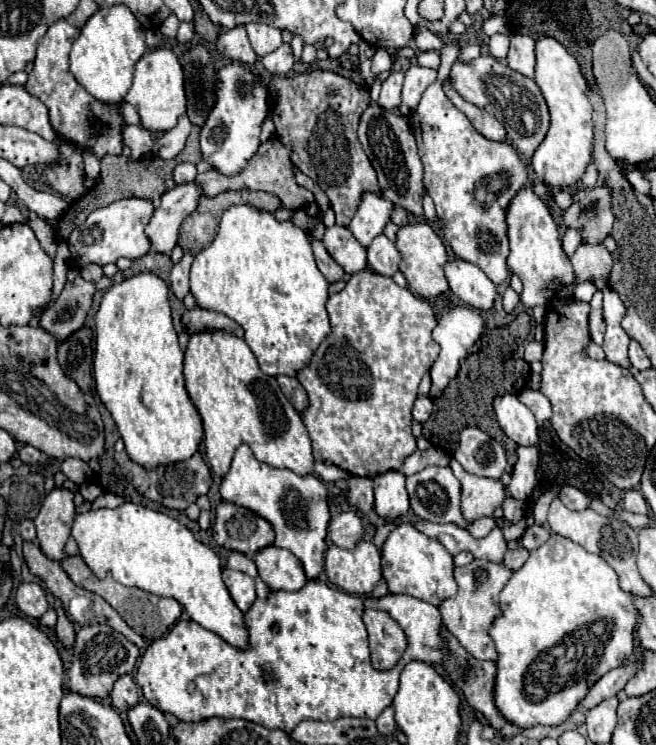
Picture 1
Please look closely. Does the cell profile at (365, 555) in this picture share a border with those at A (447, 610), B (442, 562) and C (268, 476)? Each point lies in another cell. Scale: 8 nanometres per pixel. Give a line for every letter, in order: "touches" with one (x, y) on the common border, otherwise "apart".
A: apart
B: touches (380, 565)
C: touches (323, 556)

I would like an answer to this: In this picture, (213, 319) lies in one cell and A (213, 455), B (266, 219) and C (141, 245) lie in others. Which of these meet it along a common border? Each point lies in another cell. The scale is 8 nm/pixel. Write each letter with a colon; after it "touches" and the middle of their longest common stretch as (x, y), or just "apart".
A: touches (218, 328)
B: touches (226, 316)
C: apart

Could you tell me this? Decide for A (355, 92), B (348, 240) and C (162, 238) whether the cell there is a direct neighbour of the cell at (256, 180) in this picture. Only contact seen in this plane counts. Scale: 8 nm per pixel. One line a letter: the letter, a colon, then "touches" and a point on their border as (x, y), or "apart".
A: touches (288, 148)
B: apart
C: touches (200, 185)

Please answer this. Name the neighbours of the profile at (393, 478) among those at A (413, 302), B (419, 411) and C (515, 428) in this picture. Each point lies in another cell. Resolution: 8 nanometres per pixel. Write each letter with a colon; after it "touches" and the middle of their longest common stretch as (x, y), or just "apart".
A: touches (386, 471)
B: apart
C: apart

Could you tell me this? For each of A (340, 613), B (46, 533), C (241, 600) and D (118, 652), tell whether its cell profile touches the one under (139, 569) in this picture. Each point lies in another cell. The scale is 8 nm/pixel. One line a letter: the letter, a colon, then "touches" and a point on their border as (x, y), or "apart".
A: touches (222, 636)
B: touches (72, 526)
C: touches (230, 594)
D: apart

